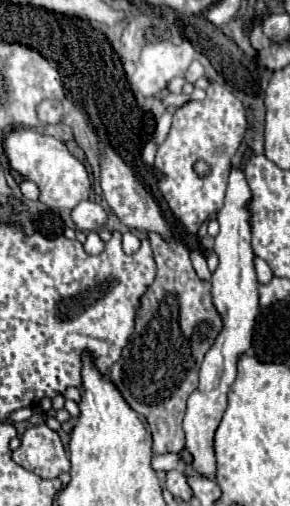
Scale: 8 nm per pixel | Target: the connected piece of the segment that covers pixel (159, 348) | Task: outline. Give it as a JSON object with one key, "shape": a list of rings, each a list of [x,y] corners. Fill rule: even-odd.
{"shape":[[[149,232],[149,242],[155,254],[157,276],[139,300],[139,308],[135,314],[135,330],[131,334],[131,346],[127,342],[121,358],[109,370],[109,378],[117,386],[125,402],[135,412],[147,418],[147,424],[153,436],[153,452],[165,454],[165,452],[181,452],[185,448],[185,434],[181,428],[181,420],[185,414],[185,402],[199,384],[199,368],[201,368],[203,356],[213,346],[215,338],[219,336],[223,328],[223,320],[211,298],[211,282],[201,280],[197,276],[189,260],[187,246],[173,236],[163,238],[157,232]]]}

